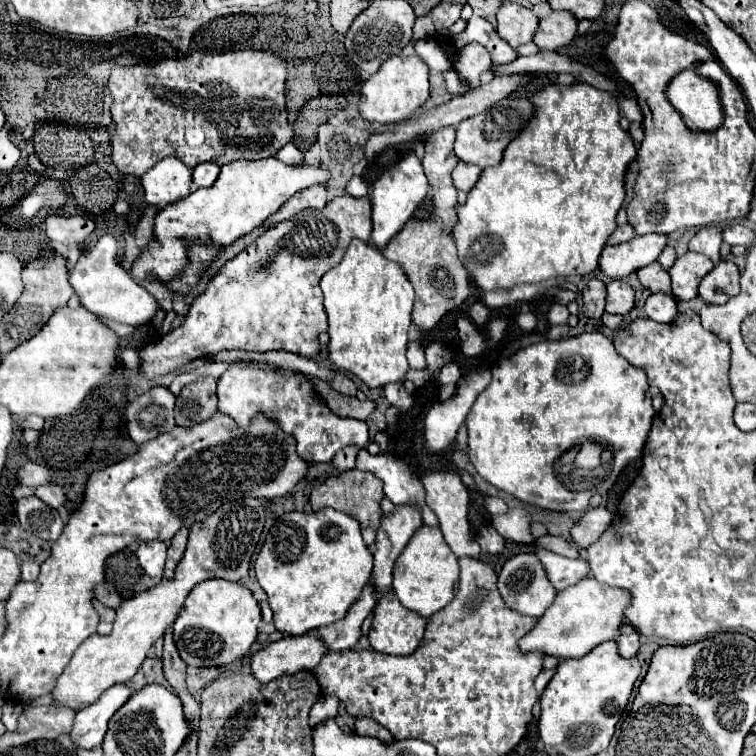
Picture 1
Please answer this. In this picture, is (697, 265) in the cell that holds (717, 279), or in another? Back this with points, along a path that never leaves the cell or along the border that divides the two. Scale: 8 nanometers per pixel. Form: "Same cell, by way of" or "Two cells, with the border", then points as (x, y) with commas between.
Two cells, with the border (698, 295), (698, 288), (701, 284), (701, 281), (703, 280), (703, 277), (705, 277), (707, 273), (711, 272), (711, 269), (715, 267), (715, 264)

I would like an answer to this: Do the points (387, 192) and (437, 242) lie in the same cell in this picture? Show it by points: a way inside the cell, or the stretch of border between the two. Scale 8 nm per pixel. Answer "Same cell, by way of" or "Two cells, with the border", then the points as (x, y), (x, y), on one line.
Two cells, with the border (382, 251), (391, 242), (391, 239), (395, 237), (395, 235), (399, 233), (399, 231), (403, 229), (403, 227), (410, 220), (412, 220)

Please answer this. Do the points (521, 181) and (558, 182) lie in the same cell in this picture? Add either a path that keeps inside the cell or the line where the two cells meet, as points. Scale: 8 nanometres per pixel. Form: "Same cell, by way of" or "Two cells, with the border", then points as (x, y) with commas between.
Same cell, by way of (539, 182)

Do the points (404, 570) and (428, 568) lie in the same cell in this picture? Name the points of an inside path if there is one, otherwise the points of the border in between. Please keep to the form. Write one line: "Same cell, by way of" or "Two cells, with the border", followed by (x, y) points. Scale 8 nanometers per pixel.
Same cell, by way of (416, 570)

